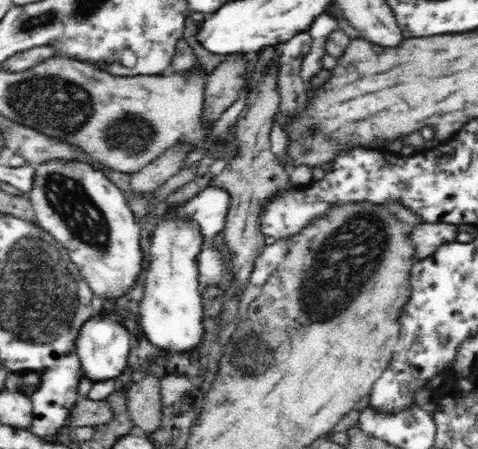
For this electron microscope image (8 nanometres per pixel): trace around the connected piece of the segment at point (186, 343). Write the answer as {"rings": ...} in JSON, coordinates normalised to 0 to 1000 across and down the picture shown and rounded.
{"rings":[[[362,477],[335,488],[316,530],[314,595],[305,610],[301,659],[293,695],[285,695],[291,726],[310,762],[366,791],[395,791],[427,748],[425,682],[412,633],[414,563],[421,519],[412,501],[370,490]]]}

